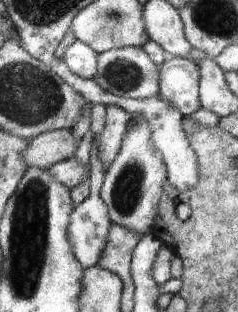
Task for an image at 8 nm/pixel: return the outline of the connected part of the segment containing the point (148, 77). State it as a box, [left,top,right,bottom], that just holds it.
[95,47,159,99]

